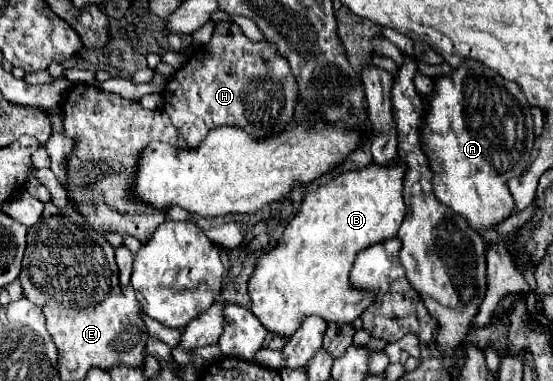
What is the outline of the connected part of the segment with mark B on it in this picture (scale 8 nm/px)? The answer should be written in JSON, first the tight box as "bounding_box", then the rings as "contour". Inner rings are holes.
{"bounding_box":[249,158,407,338],"contour":[[[401,158],[397,160],[397,164],[391,166],[369,164],[359,168],[357,172],[345,172],[325,186],[307,190],[303,206],[297,216],[285,226],[283,238],[259,256],[257,266],[249,278],[251,312],[261,320],[267,332],[291,338],[307,316],[321,316],[327,324],[351,324],[373,302],[373,294],[357,292],[351,288],[349,272],[357,252],[375,242],[397,236],[397,230],[403,222],[401,180],[405,168],[407,166]]]}

